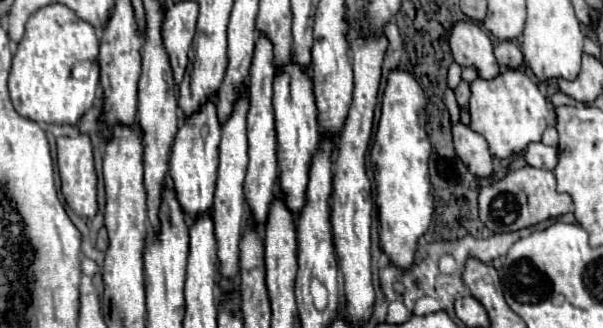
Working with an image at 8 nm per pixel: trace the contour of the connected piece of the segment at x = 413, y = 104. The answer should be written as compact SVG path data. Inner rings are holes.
M391 71L383 93L381 121L377 127L375 143L371 147L371 163L375 165L375 204L379 207L381 249L401 269L409 269L413 265L417 239L429 229L433 217L433 189L427 173L431 145L425 133L425 103L427 97L409 71Z

